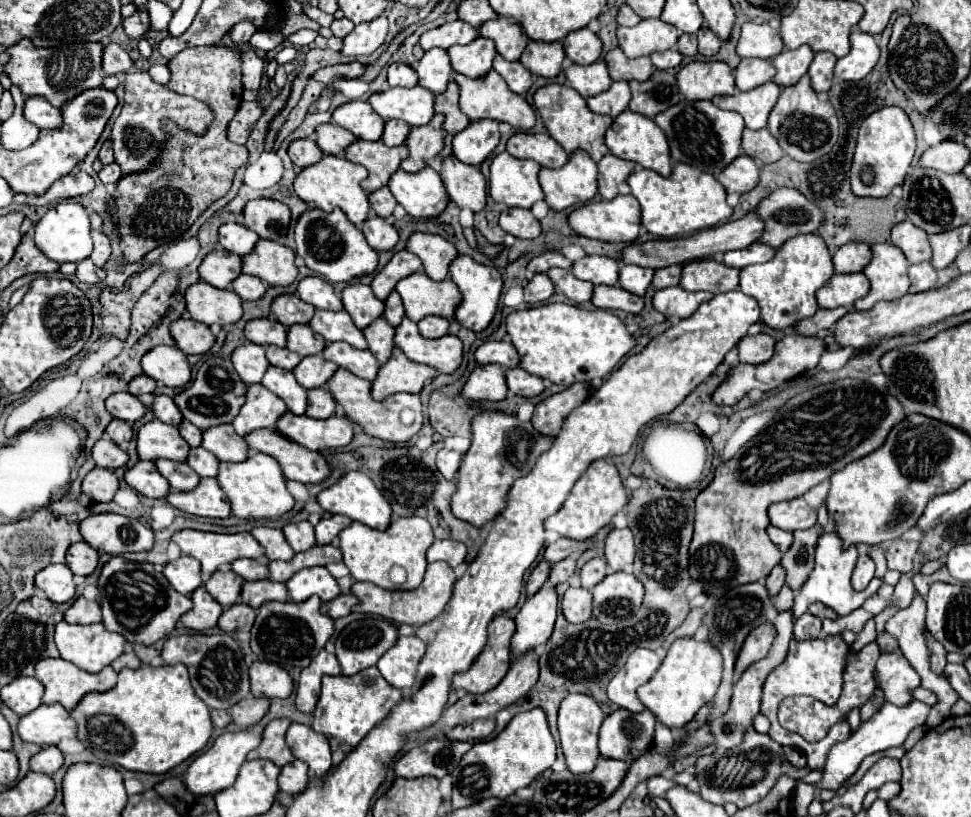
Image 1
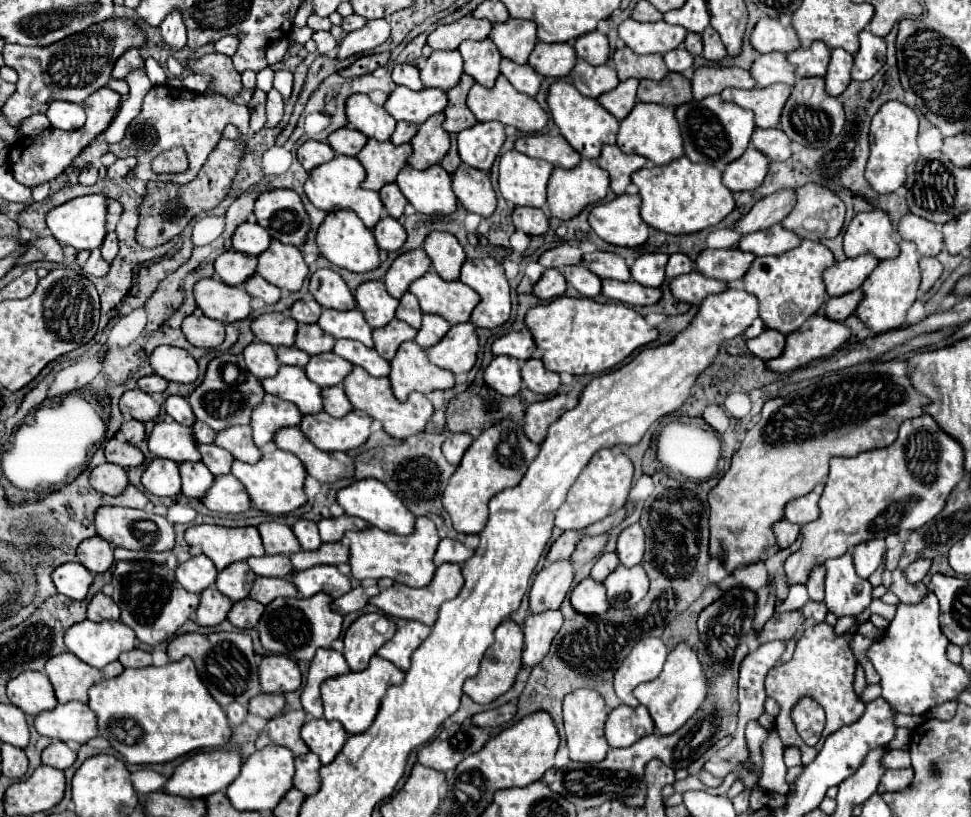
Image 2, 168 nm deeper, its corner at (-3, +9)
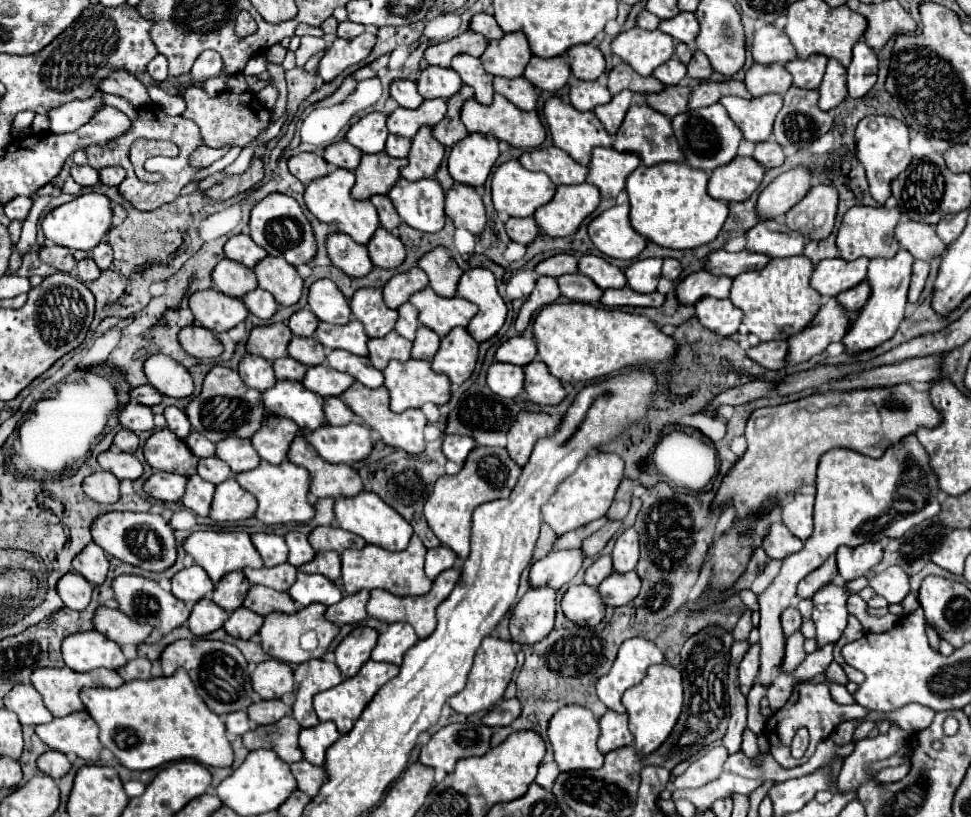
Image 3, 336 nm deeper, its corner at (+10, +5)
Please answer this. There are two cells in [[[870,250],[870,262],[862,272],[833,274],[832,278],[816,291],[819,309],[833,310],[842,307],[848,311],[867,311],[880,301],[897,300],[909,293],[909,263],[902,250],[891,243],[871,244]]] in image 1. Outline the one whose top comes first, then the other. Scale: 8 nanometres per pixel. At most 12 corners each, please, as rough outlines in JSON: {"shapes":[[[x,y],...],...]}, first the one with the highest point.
{"shapes":[[[891,243],[870,245],[862,272],[870,292],[855,303],[871,310],[909,293],[906,257]],[[863,272],[833,274],[819,309],[854,309],[870,292]]]}

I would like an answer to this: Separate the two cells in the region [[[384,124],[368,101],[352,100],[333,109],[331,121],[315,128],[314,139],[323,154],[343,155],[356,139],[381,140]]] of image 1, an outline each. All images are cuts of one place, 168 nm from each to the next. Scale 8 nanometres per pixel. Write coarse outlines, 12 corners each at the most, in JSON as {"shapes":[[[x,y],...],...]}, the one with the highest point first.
{"shapes":[[[368,101],[333,109],[357,139],[381,140],[385,121]],[[330,121],[315,128],[323,154],[343,155],[357,138]]]}

